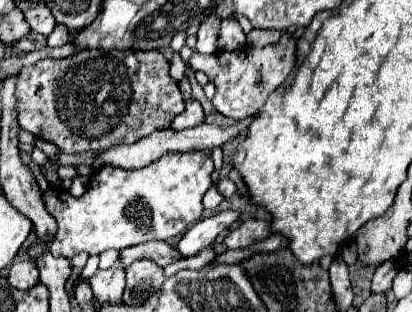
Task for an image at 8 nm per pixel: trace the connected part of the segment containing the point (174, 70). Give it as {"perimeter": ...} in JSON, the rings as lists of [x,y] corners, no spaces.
{"perimeter":[[[173,53],[171,61],[169,61],[169,75],[171,75],[175,81],[179,81],[179,79],[183,77],[183,71],[185,71],[185,63],[181,61],[179,53]]]}

